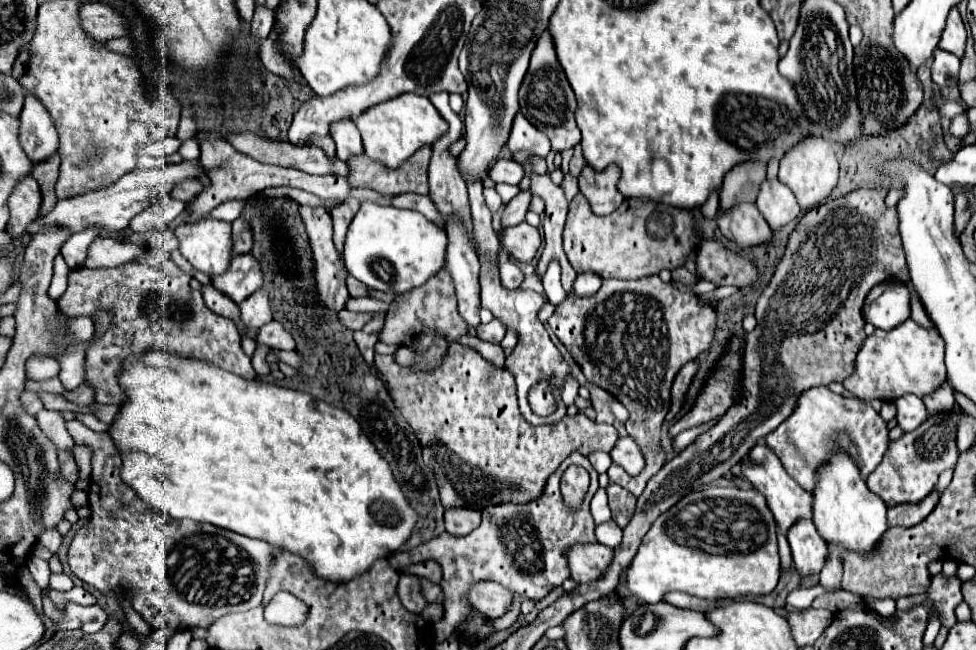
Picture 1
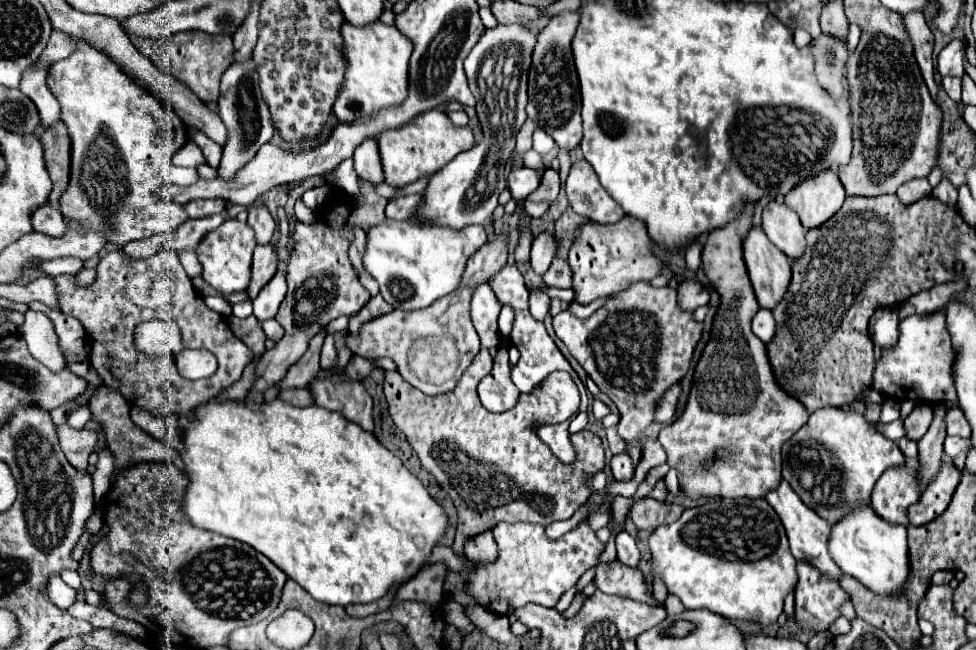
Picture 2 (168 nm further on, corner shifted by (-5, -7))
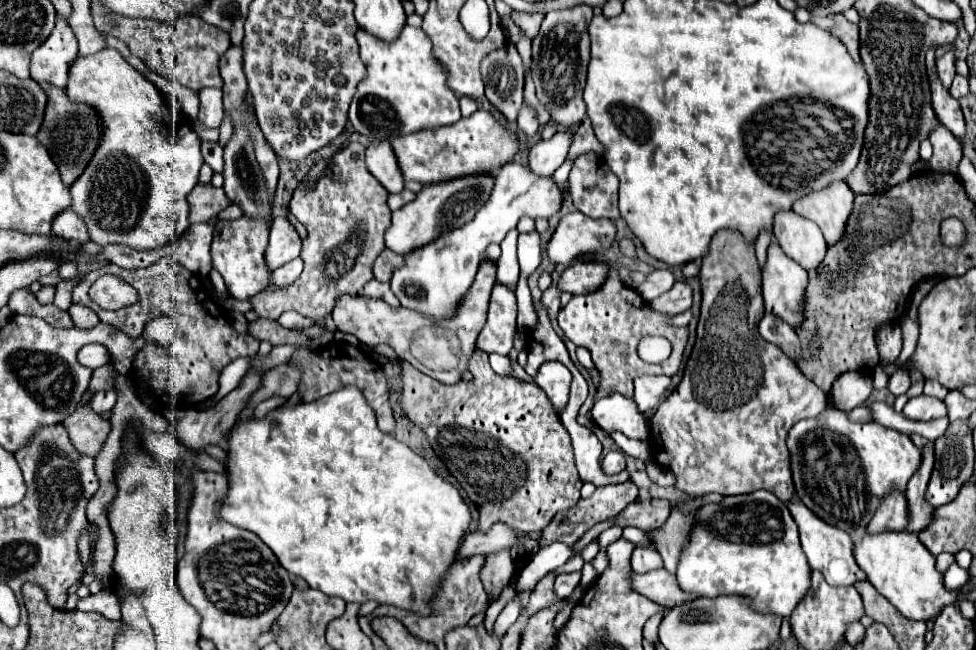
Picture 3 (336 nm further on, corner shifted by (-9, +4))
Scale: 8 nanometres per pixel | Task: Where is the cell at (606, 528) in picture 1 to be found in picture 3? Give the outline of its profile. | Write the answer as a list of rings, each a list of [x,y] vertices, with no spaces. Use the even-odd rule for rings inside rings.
[[[637,547],[633,551],[633,557],[631,557],[631,567],[633,567],[635,573],[645,575],[645,573],[649,573],[653,569],[661,569],[663,567],[663,559],[651,547]]]

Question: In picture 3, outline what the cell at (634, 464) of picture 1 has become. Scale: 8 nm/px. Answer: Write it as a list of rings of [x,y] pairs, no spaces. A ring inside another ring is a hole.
[[[611,451],[603,457],[601,461],[601,469],[607,473],[607,475],[615,475],[619,471],[625,469],[625,455],[621,451]]]

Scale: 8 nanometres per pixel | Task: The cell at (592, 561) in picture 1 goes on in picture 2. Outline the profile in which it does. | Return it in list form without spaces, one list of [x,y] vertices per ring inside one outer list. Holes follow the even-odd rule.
[[[613,560],[613,562],[607,562],[607,564],[601,562],[595,570],[593,584],[597,586],[597,590],[601,590],[605,594],[625,596],[625,598],[633,598],[633,600],[647,602],[647,604],[653,604],[653,606],[657,604],[645,592],[645,576],[641,574],[641,570],[629,568],[629,566],[621,564],[619,560]]]

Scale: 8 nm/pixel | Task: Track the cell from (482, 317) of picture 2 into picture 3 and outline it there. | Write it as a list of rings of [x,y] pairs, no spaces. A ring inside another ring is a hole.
[[[497,283],[491,293],[487,323],[477,337],[477,349],[485,353],[509,355],[517,331],[517,301],[511,289]]]

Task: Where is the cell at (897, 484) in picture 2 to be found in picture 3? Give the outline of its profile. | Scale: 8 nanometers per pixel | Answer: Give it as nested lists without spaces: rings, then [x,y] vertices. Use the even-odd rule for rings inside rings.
[[[893,493],[883,499],[875,517],[867,525],[867,533],[903,531],[907,527],[907,499],[901,493]]]

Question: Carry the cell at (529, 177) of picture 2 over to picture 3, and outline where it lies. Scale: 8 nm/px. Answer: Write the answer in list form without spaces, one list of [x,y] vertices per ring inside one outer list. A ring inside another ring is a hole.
[[[565,129],[565,131],[559,131],[549,141],[537,139],[533,143],[531,151],[529,151],[529,167],[531,167],[531,171],[541,175],[541,177],[553,175],[561,167],[561,163],[567,159],[573,137],[575,137],[575,131]]]

